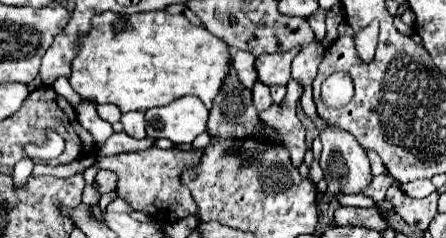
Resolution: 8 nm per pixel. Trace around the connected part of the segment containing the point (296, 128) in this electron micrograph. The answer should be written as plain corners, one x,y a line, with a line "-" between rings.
290,81
288,93
282,99
282,103
272,105
270,109
260,113
260,121
282,137
282,147
290,153
294,167
300,167
304,163
304,153
306,153
304,127
296,117
296,105
300,95
302,95
302,87
296,81

